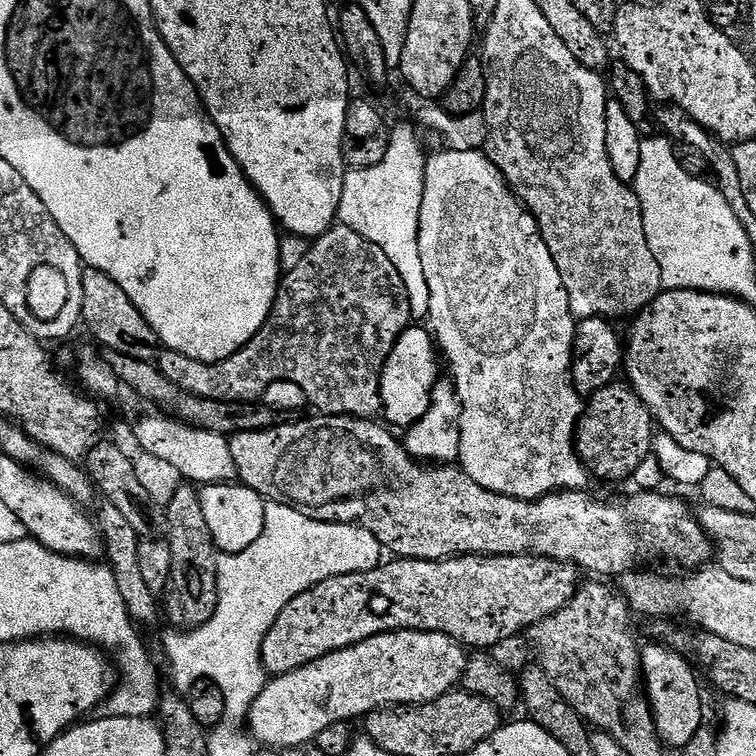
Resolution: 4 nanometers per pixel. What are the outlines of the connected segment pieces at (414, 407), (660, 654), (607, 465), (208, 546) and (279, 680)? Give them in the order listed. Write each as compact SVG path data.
M409 326L401 334L394 346L394 350L390 350L380 375L380 406L382 416L393 429L407 430L413 424L419 422L422 414L430 406L432 391L438 377L441 375L440 368L436 365L438 345L433 333L427 327L424 327L425 329L416 327Z
M649 644L649 648L645 647L640 654L642 684L648 703L652 706L652 717L656 719L660 739L669 749L679 750L686 746L686 742L690 742L690 738L694 738L694 734L705 723L704 708L700 705L700 684L692 673L693 665L685 657L671 652L663 644Z
M613 382L602 390L592 393L583 405L580 420L576 423L576 456L588 469L593 477L600 480L626 480L631 481L638 468L647 455L652 454L652 437L654 435L654 421L650 410L636 397L631 387L624 382Z
M182 486L166 506L166 539L170 546L170 574L162 593L162 612L168 615L171 627L191 630L210 622L218 606L218 549L202 518L199 491Z
M383 632L348 648L327 652L298 670L271 677L248 712L246 728L260 746L300 748L303 744L311 745L316 736L326 730L326 726L359 721L378 708L425 704L442 698L461 683L465 659L466 652L461 645L437 632Z

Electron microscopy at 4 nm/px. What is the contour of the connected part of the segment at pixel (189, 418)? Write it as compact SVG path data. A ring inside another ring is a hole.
M108 352L106 356L108 369L119 378L125 389L133 388L148 404L153 404L153 409L159 410L165 416L188 425L193 430L213 432L219 436L233 437L237 432L261 432L276 428L280 424L289 423L290 416L287 412L270 410L262 402L218 402L214 398L198 398L198 394L190 394L190 390L181 390L174 386L166 374L157 368L150 360L130 358L126 354Z

